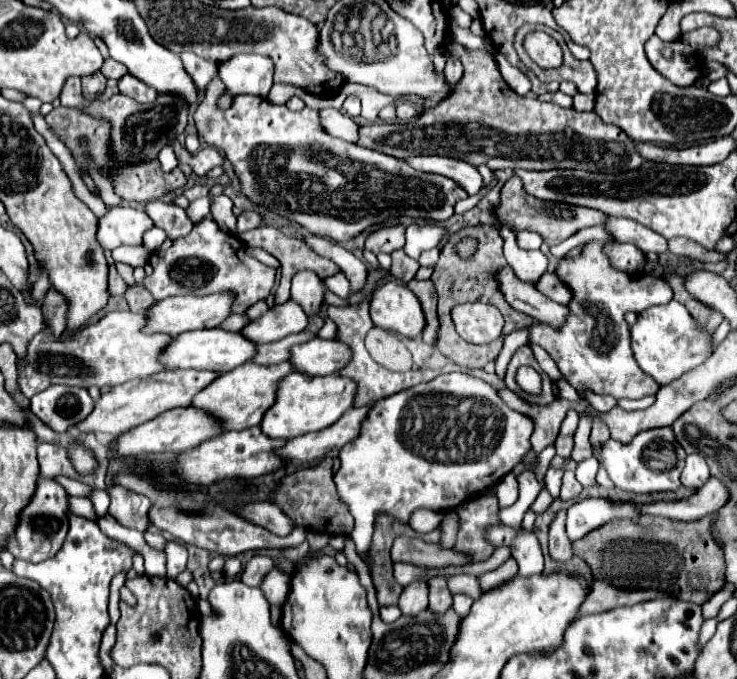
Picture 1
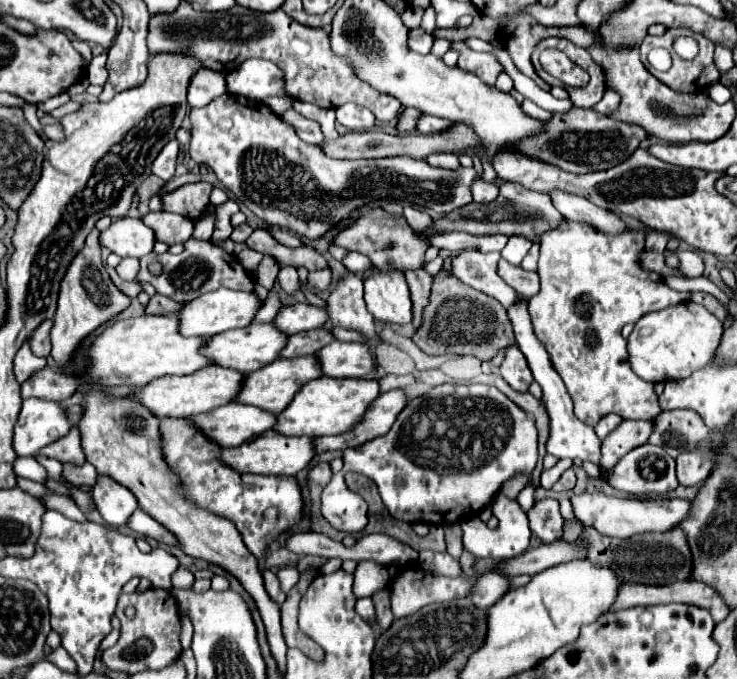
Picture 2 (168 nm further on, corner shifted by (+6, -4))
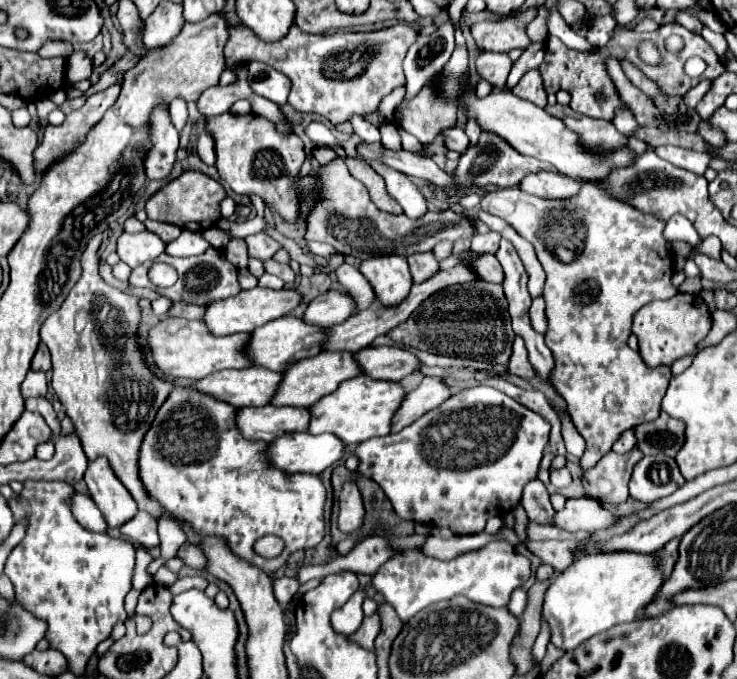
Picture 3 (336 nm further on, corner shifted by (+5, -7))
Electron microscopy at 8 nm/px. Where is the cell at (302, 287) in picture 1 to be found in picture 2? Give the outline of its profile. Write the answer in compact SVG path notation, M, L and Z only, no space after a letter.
M283 267L277 275L277 281L279 281L281 289L287 293L295 293L299 289L299 275L297 275L295 267Z

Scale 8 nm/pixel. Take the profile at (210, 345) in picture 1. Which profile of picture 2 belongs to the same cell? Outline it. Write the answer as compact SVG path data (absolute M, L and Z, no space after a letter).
M251 323L249 327L243 329L235 329L235 331L227 331L227 333L219 333L219 337L211 337L205 347L203 353L221 367L229 367L229 369L237 369L243 373L253 373L269 363L273 363L275 359L279 359L279 349L283 349L287 345L287 335L283 331L279 331L273 323Z

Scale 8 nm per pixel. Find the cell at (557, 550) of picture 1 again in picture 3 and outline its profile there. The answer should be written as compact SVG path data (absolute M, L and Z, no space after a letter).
M538 478L526 484L520 504L524 506L530 522L554 526L554 524L552 524L552 516L556 514L556 510L554 510L552 504L550 504L550 494L548 494L546 486L544 486Z

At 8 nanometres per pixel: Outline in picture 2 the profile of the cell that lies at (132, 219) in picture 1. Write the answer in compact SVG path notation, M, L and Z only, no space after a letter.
M123 217L101 233L101 245L117 253L119 257L141 259L143 255L153 251L153 243L153 229L137 217Z

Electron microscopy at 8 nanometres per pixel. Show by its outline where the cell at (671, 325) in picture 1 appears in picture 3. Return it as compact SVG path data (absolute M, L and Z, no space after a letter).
M676 294L670 300L650 302L640 308L634 316L632 332L640 344L640 356L648 368L658 366L672 366L678 358L694 356L698 344L708 336L712 330L712 314L704 304L704 298L698 294Z

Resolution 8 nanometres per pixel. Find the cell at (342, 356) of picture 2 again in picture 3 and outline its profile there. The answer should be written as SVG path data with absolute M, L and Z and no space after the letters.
M370 346L354 352L356 364L360 364L362 374L372 380L402 380L404 376L416 372L420 360L402 348L396 346Z

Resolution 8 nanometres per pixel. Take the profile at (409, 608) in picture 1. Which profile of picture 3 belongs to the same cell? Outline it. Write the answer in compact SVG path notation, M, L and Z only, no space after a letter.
M376 530L374 534L388 538L388 542L400 550L400 554L386 564L372 576L372 584L378 592L382 592L384 600L396 610L402 622L408 622L420 610L440 600L450 600L456 594L462 594L472 602L486 604L486 606L506 606L510 592L522 586L530 578L530 560L516 552L508 540L492 540L480 550L464 552L454 560L442 562L436 558L428 558L418 552L424 544L426 536L408 536L408 538L390 538L384 532Z

